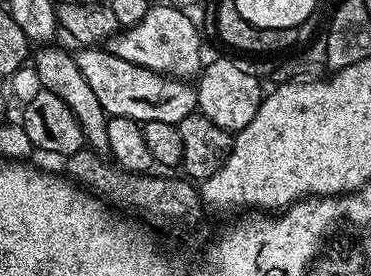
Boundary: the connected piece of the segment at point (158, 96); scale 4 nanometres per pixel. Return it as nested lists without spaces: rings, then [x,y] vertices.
[[[84,46],[79,51],[74,56],[78,70],[90,89],[94,90],[94,95],[108,118],[130,118],[144,124],[170,122],[178,126],[182,118],[197,111],[196,89],[191,83],[167,74],[151,72],[134,62],[126,62],[126,58],[118,58],[112,51],[100,46]]]

